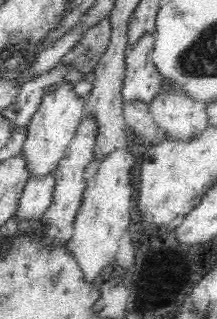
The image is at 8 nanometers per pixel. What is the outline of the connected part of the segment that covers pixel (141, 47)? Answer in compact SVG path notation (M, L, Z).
M145 34L125 56L125 72L120 88L123 103L148 104L157 94L163 92L163 80L154 69L150 58L152 46L152 34Z

